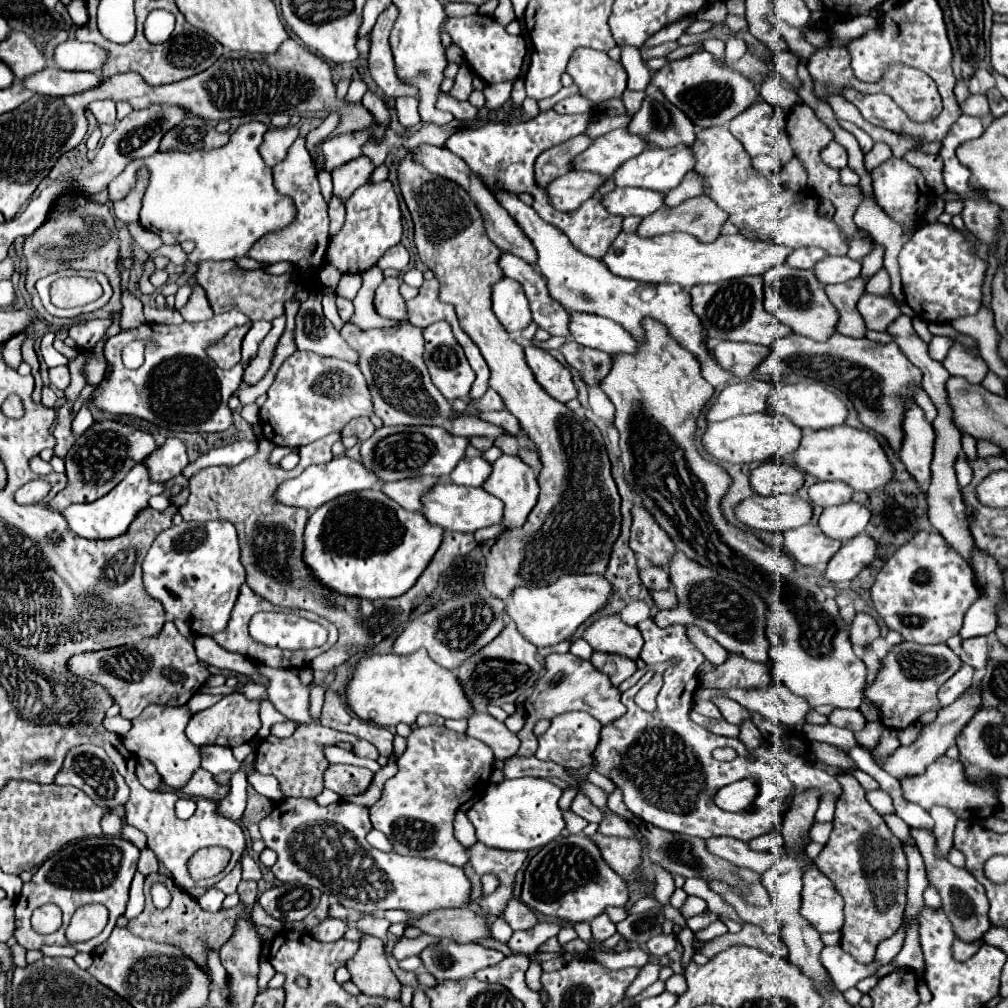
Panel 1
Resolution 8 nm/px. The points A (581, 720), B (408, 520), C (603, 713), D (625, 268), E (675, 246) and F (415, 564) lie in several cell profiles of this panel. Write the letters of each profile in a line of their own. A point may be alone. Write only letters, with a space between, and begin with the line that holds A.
A
B F
C
D E

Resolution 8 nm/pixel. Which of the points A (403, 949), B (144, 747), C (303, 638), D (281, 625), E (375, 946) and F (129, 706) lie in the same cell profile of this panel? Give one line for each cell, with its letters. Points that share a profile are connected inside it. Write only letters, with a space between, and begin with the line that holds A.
A
B
C D
E
F

